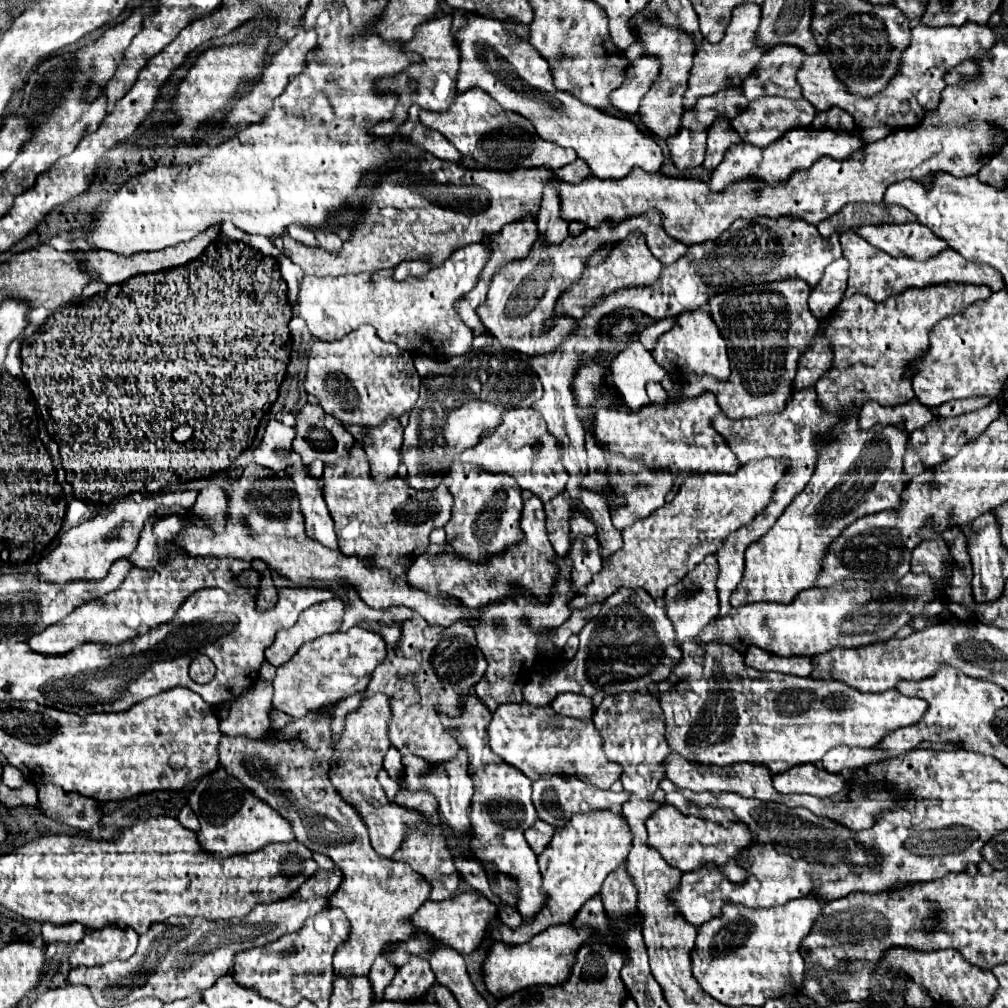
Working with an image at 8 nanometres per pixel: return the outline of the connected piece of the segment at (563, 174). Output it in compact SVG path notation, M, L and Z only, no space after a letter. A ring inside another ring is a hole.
M575 160L575 162L563 166L555 172L555 176L559 180L565 180L565 182L581 182L589 174L591 174L591 170L587 168L587 162L583 162L583 160Z

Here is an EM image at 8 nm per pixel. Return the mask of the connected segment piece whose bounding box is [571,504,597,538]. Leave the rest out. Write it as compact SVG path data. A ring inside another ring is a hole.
M573 504L573 512L575 512L575 516L571 520L571 536L573 538L579 536L579 534L583 534L583 536L595 536L597 534L595 526L577 510L577 504Z

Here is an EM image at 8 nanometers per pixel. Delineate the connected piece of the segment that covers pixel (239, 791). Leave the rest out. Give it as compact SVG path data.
M223 768L201 778L195 784L195 788L189 792L187 802L201 822L201 830L199 830L201 846L207 852L213 852L217 856L255 852L273 842L295 840L289 820L281 818L279 812L275 812L271 806L263 804L263 800L259 800L253 792L247 792L247 788L243 788L243 784L239 784L239 780L235 780L233 776L223 772Z

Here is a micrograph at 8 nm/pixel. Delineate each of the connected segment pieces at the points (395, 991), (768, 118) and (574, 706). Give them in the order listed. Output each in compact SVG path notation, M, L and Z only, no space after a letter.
M411 956L411 960L397 970L393 982L385 988L383 1000L389 1002L417 1002L427 996L427 992L435 984L435 974L427 960L419 960L419 956Z
M759 98L755 102L749 102L747 110L741 112L735 120L731 120L731 126L737 132L745 132L743 136L747 136L749 144L765 148L767 144L773 144L775 140L779 140L779 136L783 136L791 128L809 128L813 118L815 118L815 114L817 114L815 106L809 100L805 100L805 98L801 98L801 100Z
M561 694L561 696L557 696L551 702L551 708L561 716L569 716L569 718L577 718L577 720L591 720L591 716L593 716L591 698L577 696L577 694Z

